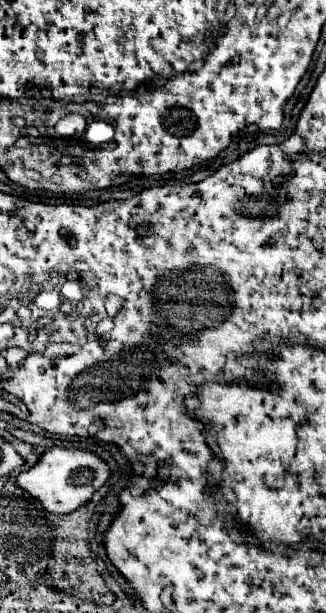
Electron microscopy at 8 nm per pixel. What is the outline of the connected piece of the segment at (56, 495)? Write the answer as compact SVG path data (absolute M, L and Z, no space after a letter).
M50 448L46 450L40 460L30 468L16 476L18 486L34 496L44 510L54 514L70 514L78 506L90 500L90 496L108 480L108 466L92 452L86 450L72 450L72 448Z

